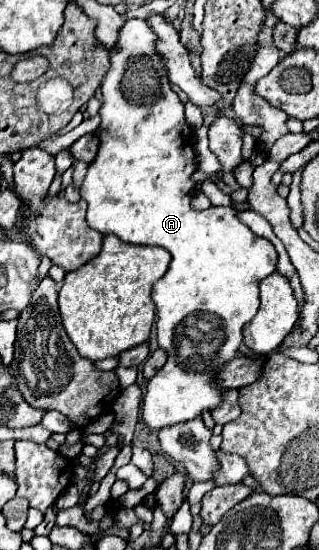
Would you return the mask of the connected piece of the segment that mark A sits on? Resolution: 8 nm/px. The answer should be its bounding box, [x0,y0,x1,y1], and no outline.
[81,19,277,429]

